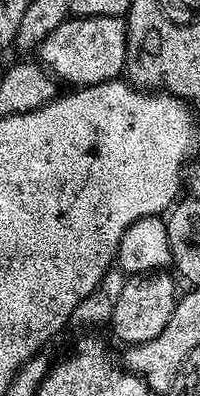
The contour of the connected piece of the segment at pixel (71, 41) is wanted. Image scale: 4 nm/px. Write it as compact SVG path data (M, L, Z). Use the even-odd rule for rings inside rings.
M73 16L70 19L64 20L58 28L51 30L51 34L47 34L47 38L41 44L39 49L40 63L50 72L55 78L58 78L62 83L69 82L71 86L88 86L90 84L102 84L108 80L118 79L125 71L125 59L127 58L127 26L124 19L119 16Z

